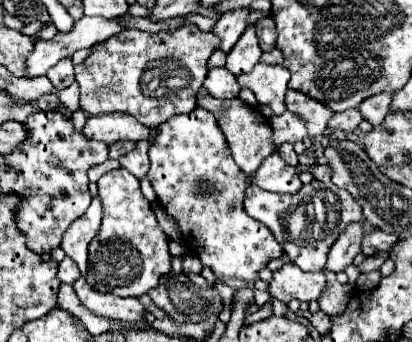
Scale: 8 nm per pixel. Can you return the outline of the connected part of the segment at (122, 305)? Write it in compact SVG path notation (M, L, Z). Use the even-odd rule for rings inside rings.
M79 278L73 284L73 288L75 288L81 304L97 316L107 316L107 318L127 320L127 322L137 322L137 320L149 316L149 312L141 306L141 302L137 298L117 298L115 294L101 294L101 292L93 290L85 278Z

